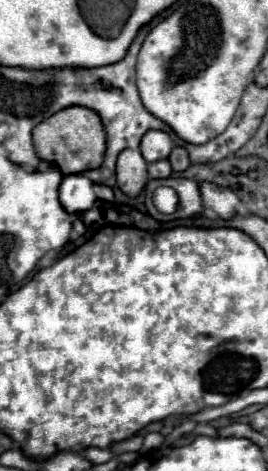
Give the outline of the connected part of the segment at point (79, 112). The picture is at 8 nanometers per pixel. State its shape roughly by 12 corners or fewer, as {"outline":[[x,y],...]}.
{"outline":[[70,106],[34,128],[40,160],[62,174],[100,168],[96,112]]}

